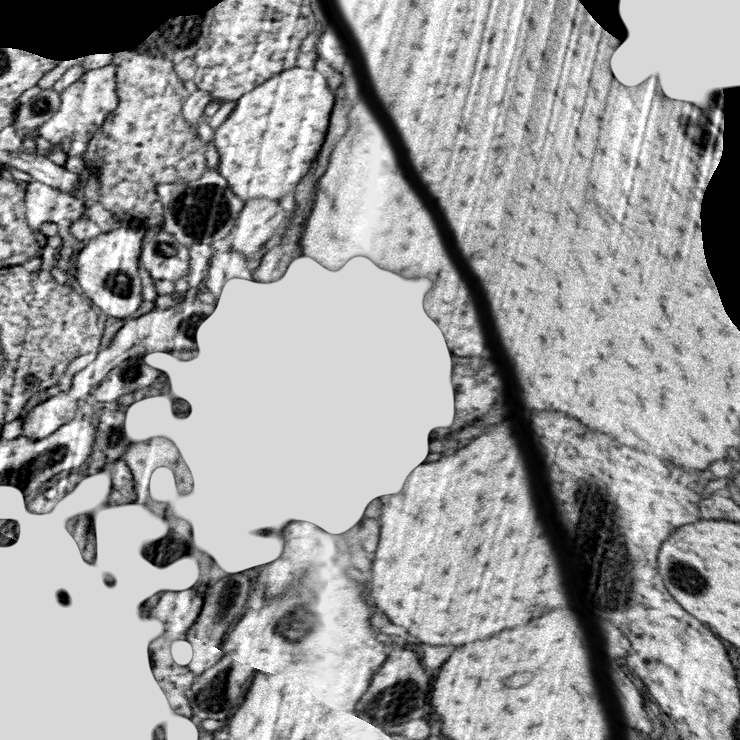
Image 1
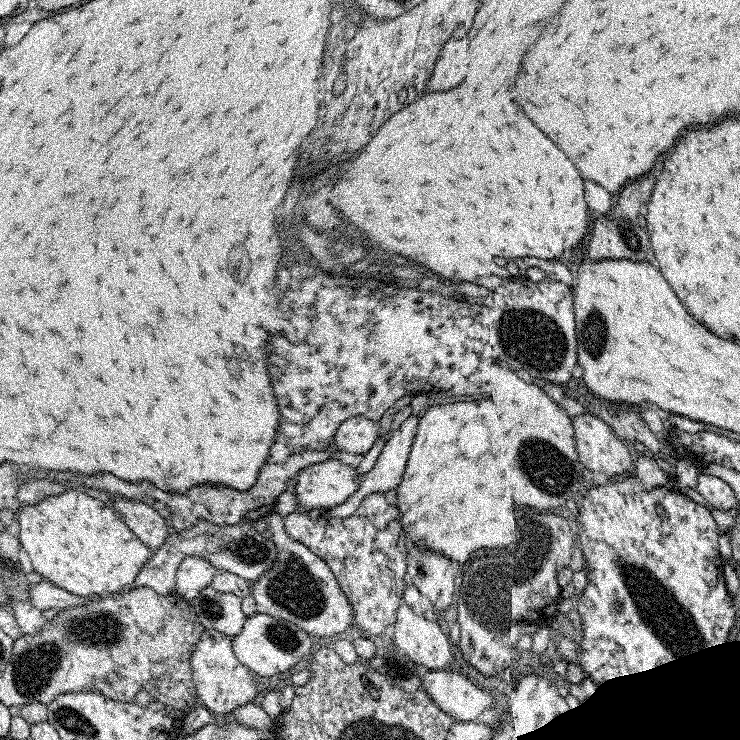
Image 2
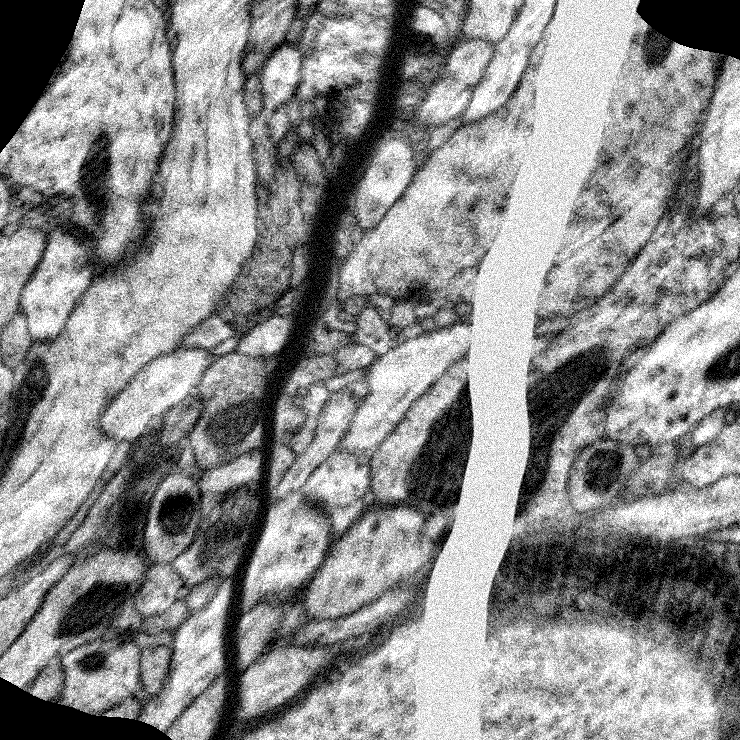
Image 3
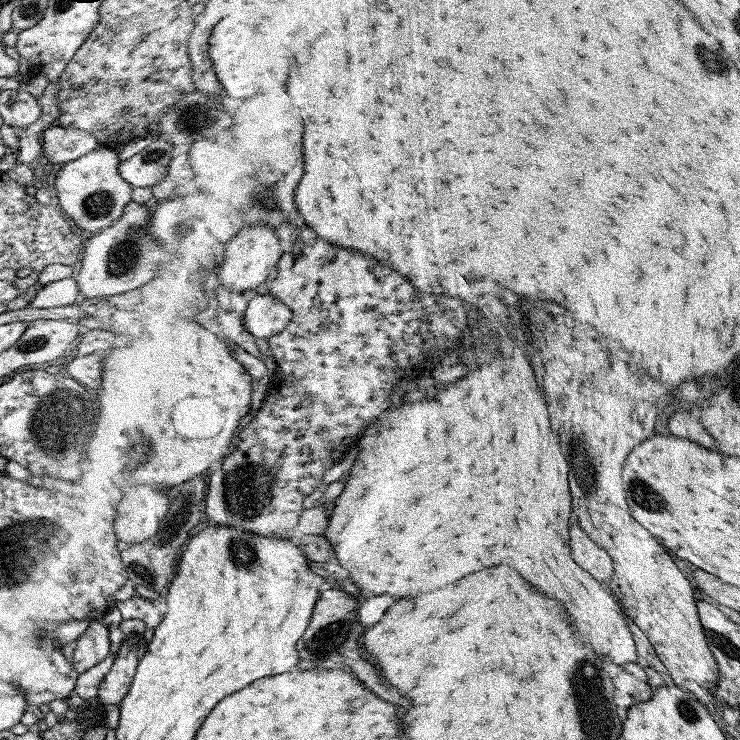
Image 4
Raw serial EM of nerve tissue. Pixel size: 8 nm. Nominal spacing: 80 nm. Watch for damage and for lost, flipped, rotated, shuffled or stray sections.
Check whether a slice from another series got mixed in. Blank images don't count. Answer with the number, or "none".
3

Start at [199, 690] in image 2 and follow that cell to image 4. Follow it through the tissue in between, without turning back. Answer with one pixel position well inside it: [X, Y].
[60, 145]

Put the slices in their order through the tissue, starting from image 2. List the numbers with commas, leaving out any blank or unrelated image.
2, 4, 1

